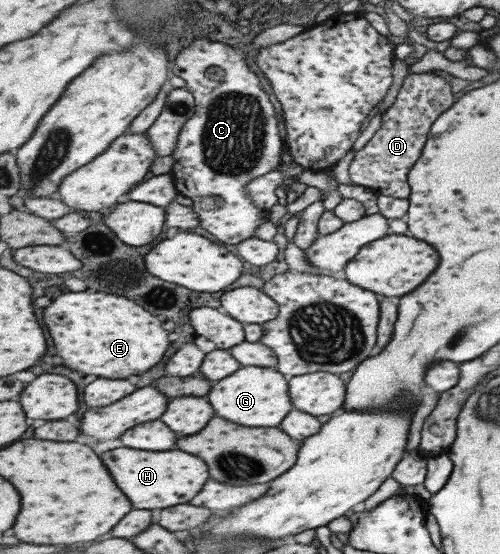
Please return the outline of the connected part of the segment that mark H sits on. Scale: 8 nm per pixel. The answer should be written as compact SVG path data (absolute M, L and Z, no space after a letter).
M115 449L101 455L107 461L111 473L115 473L115 481L119 487L131 497L137 509L165 509L181 503L189 503L193 497L201 493L205 483L211 479L209 465L187 453L187 451L155 451L147 453L141 449Z

